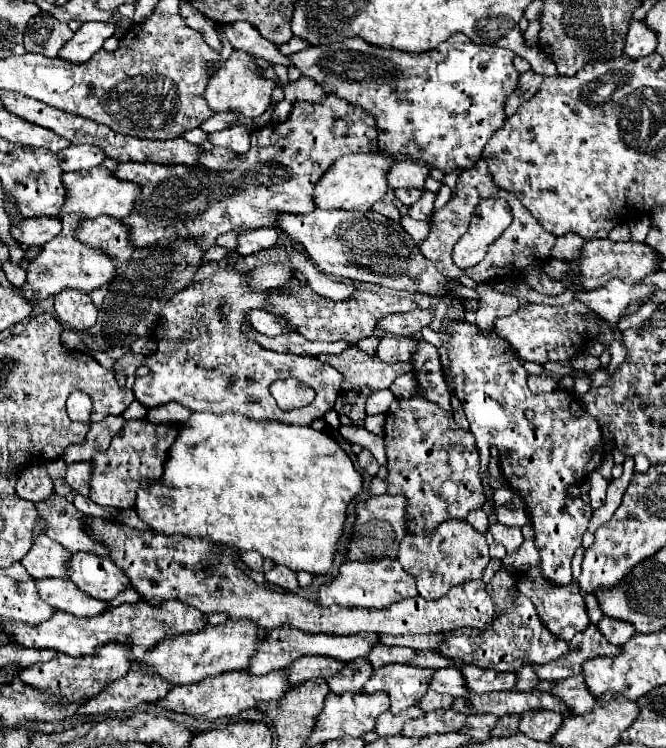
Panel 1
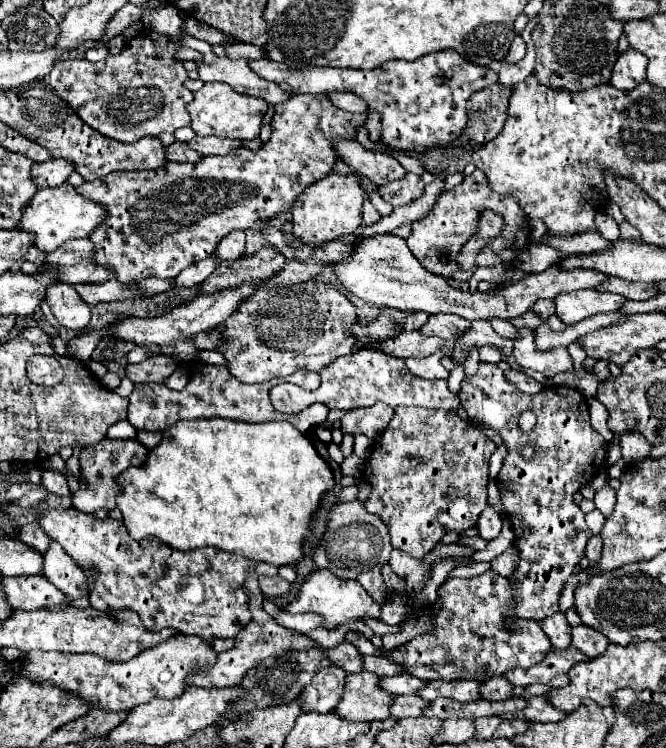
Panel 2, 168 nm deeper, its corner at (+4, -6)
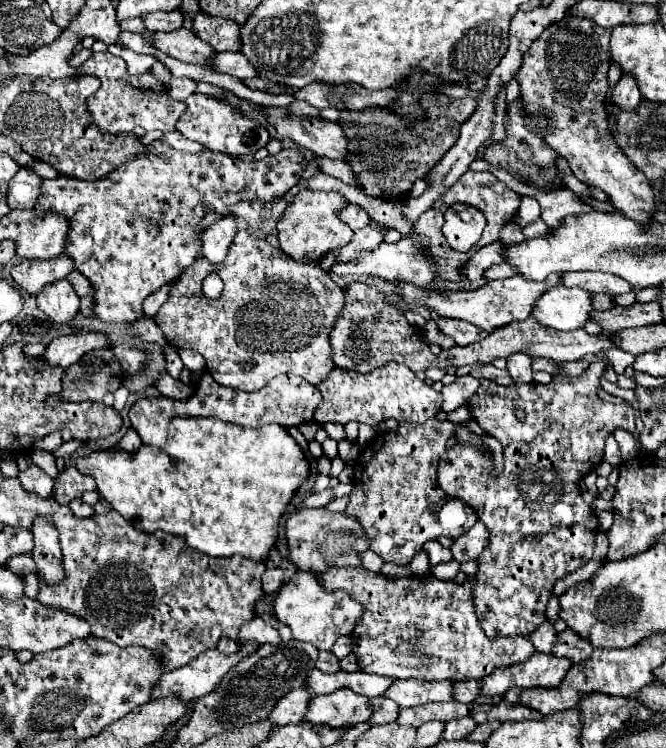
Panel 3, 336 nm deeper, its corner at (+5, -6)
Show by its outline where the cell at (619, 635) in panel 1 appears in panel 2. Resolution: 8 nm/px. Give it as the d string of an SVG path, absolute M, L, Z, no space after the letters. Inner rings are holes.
M580 624L580 626L572 628L572 642L570 642L570 646L578 648L588 658L596 658L596 656L600 656L606 650L608 640L604 640L604 636L600 636L594 628L588 628L588 626Z

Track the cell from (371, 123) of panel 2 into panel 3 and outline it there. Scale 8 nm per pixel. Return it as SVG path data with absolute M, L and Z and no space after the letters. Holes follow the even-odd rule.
M423 94L421 106L431 124L405 126L387 108L371 106L359 112L343 110L339 124L349 138L347 164L357 174L363 190L371 196L401 202L407 196L417 178L425 178L427 172L443 158L443 154L457 142L461 124L471 116L477 106L473 98L449 98L443 94Z

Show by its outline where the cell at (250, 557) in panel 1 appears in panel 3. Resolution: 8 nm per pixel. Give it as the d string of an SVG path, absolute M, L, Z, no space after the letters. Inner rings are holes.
M241 642L239 652L235 652L233 656L223 656L219 650L207 650L207 652L199 654L195 660L191 660L189 664L163 674L163 678L159 680L159 686L153 692L153 698L179 696L181 700L191 700L191 698L205 696L207 692L213 692L219 686L219 680L233 668L233 664L239 664L243 658L247 658L251 652L257 652L257 650L259 650L257 642Z

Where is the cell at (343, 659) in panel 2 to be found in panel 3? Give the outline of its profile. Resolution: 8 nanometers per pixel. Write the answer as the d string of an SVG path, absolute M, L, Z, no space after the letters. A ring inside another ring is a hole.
M319 652L319 660L317 660L317 666L315 666L317 670L321 670L321 672L327 672L327 674L333 674L333 672L337 672L337 670L341 670L339 668L339 658L335 658L335 654L333 652Z

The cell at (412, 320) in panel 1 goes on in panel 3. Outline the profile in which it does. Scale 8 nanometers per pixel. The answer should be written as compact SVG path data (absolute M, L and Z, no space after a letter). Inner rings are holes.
M439 318L437 320L437 328L441 332L445 332L447 336L451 336L457 346L469 346L469 344L479 342L479 340L483 340L487 336L487 332L483 332L481 328L475 328L473 324L467 324L463 320Z

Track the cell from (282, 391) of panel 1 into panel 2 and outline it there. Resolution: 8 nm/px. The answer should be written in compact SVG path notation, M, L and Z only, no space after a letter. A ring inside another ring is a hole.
M358 350L348 356L340 356L340 360L334 360L328 368L320 372L322 384L314 391L304 391L302 388L291 384L278 384L270 392L270 400L276 406L276 410L286 414L296 414L314 402L326 404L330 410L356 410L356 408L368 408L376 402L384 402L392 408L396 406L422 406L422 408L442 408L448 412L454 412L460 402L458 396L454 396L446 380L424 380L406 368L404 360L386 356L380 350Z

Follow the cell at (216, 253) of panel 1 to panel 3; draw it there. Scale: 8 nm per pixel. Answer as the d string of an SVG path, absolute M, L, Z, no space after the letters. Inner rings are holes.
M73 270L73 272L67 276L67 280L71 282L71 286L75 288L75 292L77 292L79 296L93 296L93 294L91 294L91 282L89 282L79 270Z

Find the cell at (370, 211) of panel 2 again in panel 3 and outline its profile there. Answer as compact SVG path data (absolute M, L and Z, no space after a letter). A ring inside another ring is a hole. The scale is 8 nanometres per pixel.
M349 204L349 206L339 214L339 218L341 218L345 224L349 224L351 230L359 230L359 228L363 228L363 226L369 224L367 212L365 212L361 206L355 206L355 204Z

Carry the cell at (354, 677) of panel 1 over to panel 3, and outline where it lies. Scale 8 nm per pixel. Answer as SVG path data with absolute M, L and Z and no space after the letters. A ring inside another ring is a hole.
M303 686L299 690L291 690L273 708L269 720L273 720L279 726L285 726L285 724L291 724L291 722L293 724L303 722L303 716L307 714L307 704L311 702L311 696L313 694L307 690L307 686Z

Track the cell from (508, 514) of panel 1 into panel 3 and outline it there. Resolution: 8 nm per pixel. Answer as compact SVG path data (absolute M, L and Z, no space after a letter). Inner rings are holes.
M479 520L469 532L465 532L463 536L459 536L451 550L453 550L453 560L457 562L469 562L475 560L483 548L487 548L487 540L491 538L491 532L487 532L485 524Z

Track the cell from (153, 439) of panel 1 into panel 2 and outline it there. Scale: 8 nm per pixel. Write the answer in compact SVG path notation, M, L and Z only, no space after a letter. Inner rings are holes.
M100 440L94 446L86 446L80 452L80 468L84 474L84 482L80 484L80 490L76 494L72 494L72 508L80 510L80 512L96 512L100 508L112 510L116 508L116 492L120 492L120 488L116 486L116 476L118 472L124 472L128 466L140 466L144 462L144 458L148 456L148 450L136 442L136 440Z

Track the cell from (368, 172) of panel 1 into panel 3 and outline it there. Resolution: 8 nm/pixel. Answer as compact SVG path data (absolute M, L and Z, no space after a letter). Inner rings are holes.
M301 190L293 202L283 212L277 224L277 236L281 242L281 250L297 262L315 262L327 252L347 244L353 238L353 230L339 218L339 212L347 208L347 198L339 192L323 192L323 190Z

